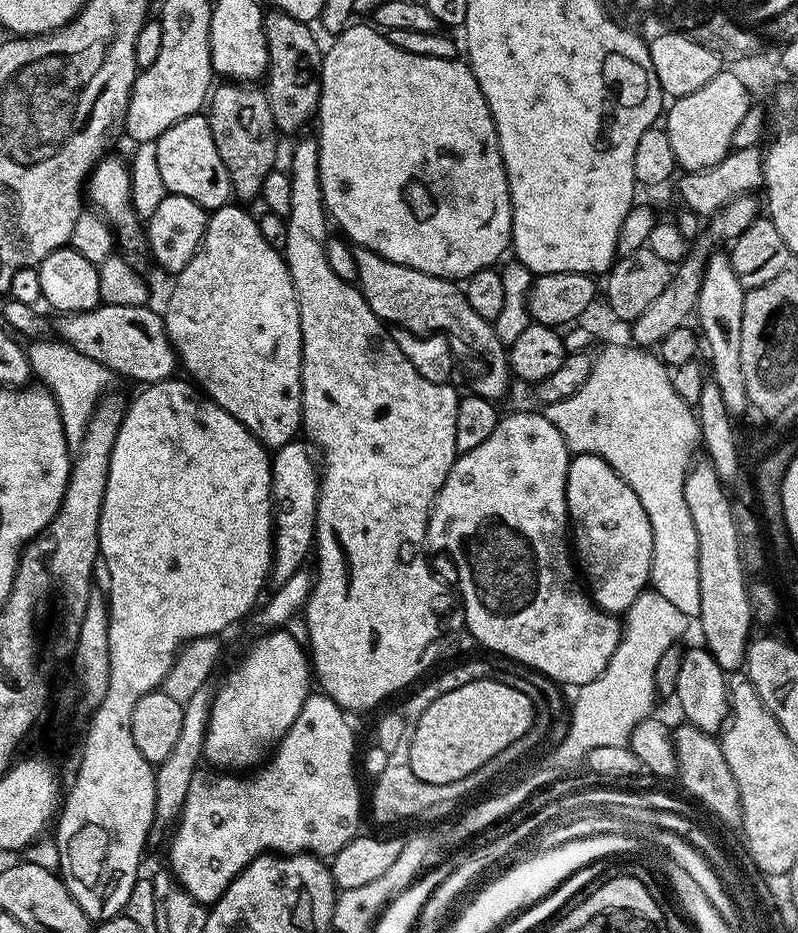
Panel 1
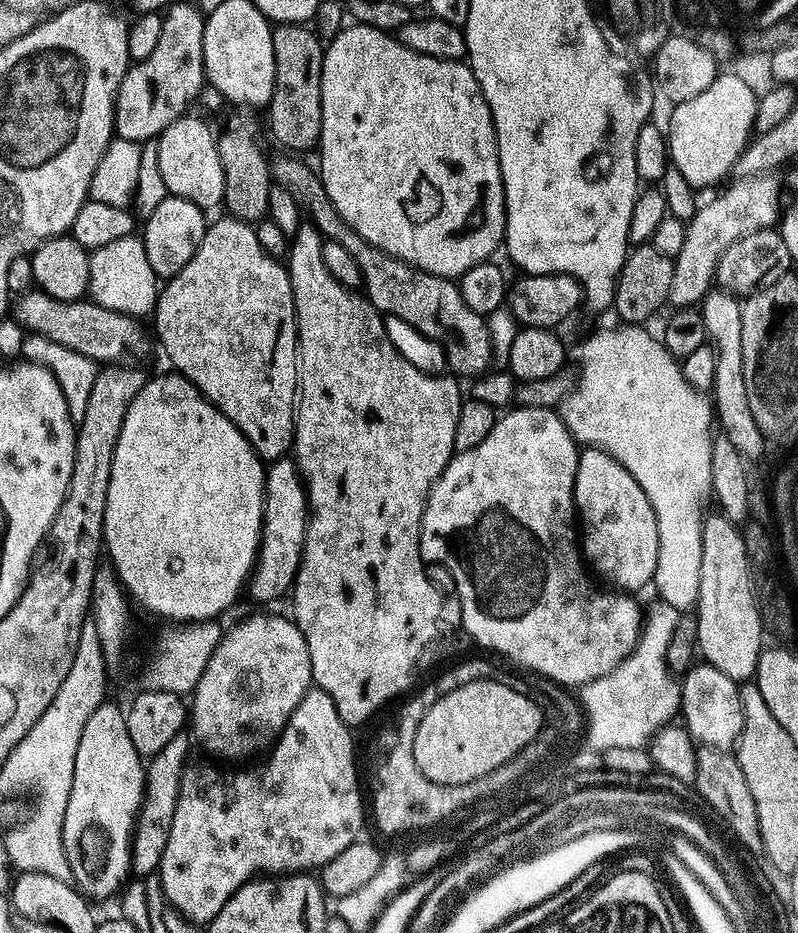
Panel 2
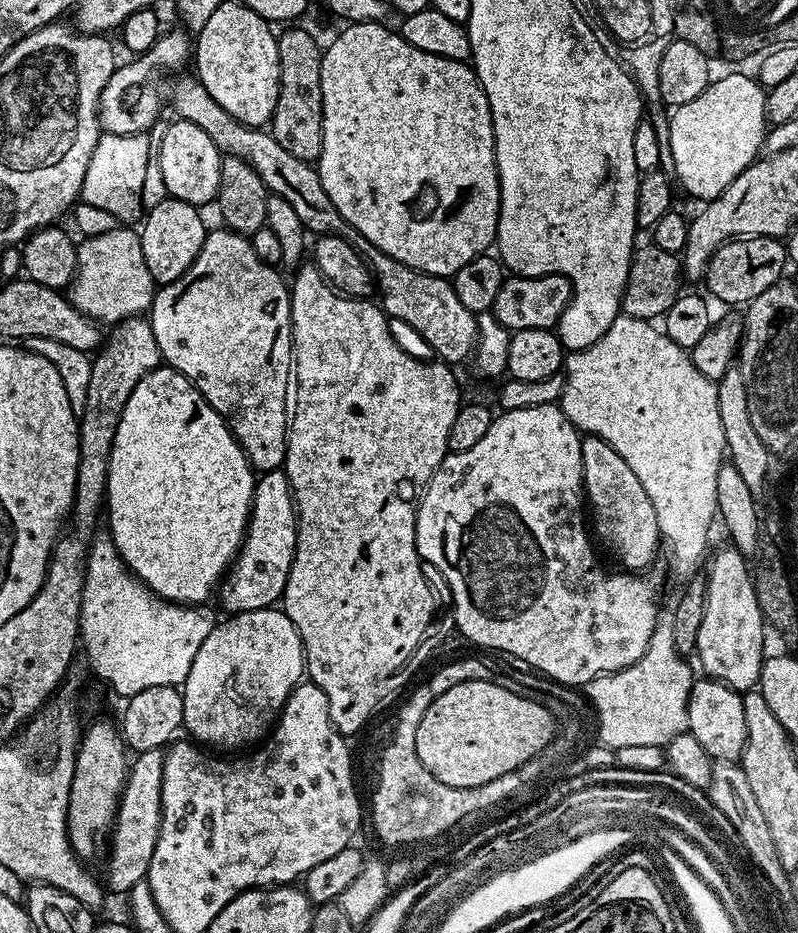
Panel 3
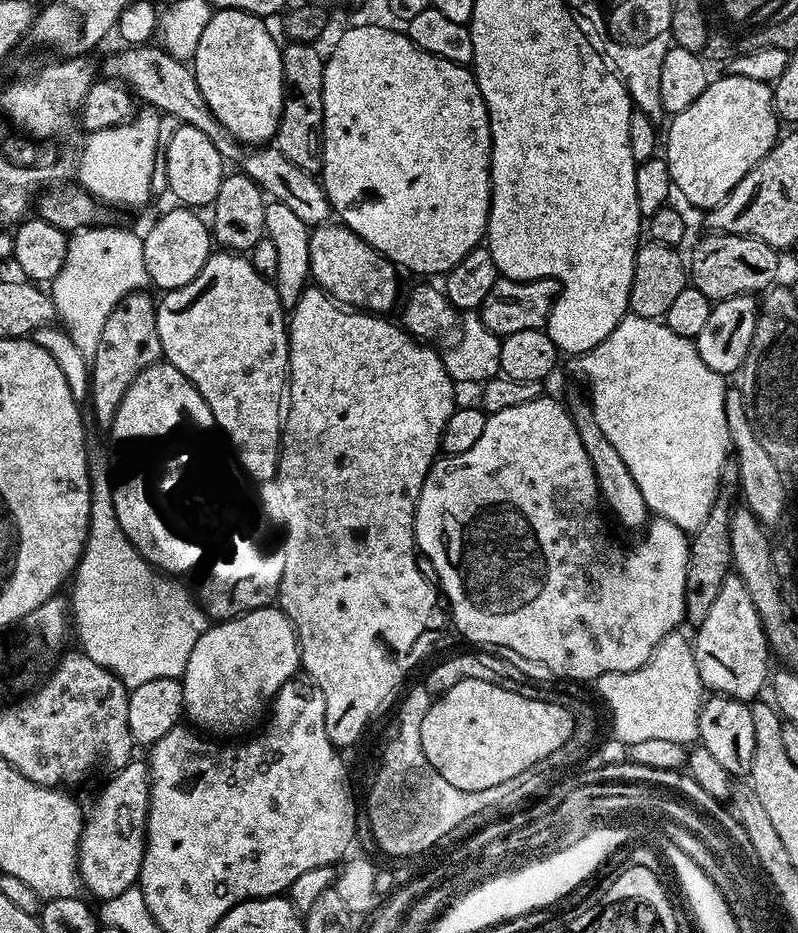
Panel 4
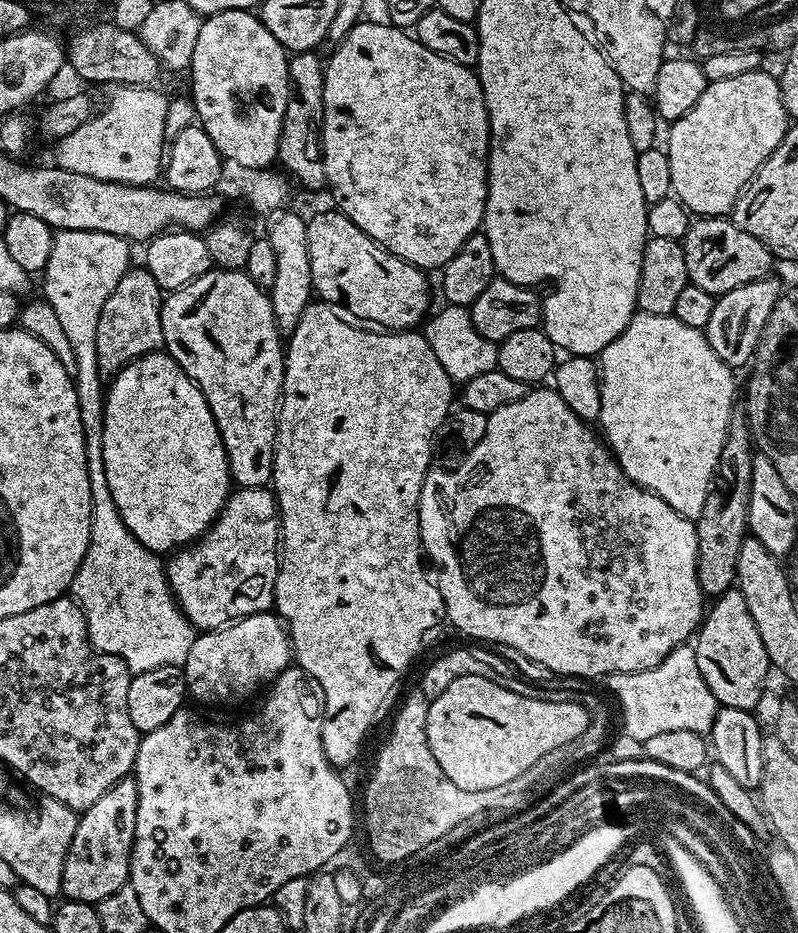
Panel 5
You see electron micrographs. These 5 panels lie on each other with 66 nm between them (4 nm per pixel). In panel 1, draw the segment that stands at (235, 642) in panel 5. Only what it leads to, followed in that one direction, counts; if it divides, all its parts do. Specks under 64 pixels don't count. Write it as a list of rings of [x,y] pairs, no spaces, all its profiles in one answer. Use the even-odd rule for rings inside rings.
[[[276,629],[259,635],[255,640],[244,658],[213,693],[203,759],[222,767],[219,768],[222,770],[234,772],[257,767],[286,735],[310,694],[312,672],[307,653],[288,630]]]

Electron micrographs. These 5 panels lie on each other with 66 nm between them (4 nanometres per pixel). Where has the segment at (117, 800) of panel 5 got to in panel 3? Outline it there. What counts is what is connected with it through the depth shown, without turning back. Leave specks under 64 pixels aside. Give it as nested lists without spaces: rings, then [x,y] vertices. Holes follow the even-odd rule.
[[[164,748],[139,753],[131,761],[128,779],[120,793],[116,819],[110,833],[107,887],[120,894],[128,893],[136,884],[145,883],[150,870],[150,858],[154,858],[154,846],[158,846],[158,830],[162,822],[162,768]]]

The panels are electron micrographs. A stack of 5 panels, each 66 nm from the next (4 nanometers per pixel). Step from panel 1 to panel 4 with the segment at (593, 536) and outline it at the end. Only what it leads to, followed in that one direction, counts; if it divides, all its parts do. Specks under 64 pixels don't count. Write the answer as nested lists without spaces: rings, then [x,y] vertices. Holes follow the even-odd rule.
[[[583,391],[581,392],[570,393],[568,400],[566,399],[566,407],[578,430],[578,438],[582,438],[582,446],[586,446],[586,452],[594,466],[594,474],[600,487],[603,503],[606,505],[607,511],[609,508],[626,527],[638,527],[637,529],[639,529],[650,516],[646,502],[642,498],[642,490],[638,490],[638,482],[634,482],[630,470],[626,470],[626,462],[622,462],[618,450],[614,450],[614,446],[610,446],[610,438],[606,438],[606,434],[602,434],[602,430],[594,418],[594,410],[589,397]]]

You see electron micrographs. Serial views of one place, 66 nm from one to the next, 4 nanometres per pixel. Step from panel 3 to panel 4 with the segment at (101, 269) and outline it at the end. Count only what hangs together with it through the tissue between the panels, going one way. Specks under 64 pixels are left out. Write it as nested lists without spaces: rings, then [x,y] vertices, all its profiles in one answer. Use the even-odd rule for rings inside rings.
[[[110,224],[90,226],[77,231],[68,241],[66,261],[50,281],[50,295],[57,319],[74,346],[89,362],[97,353],[106,319],[114,306],[131,292],[141,291],[149,283],[144,266],[144,241],[137,232]]]

